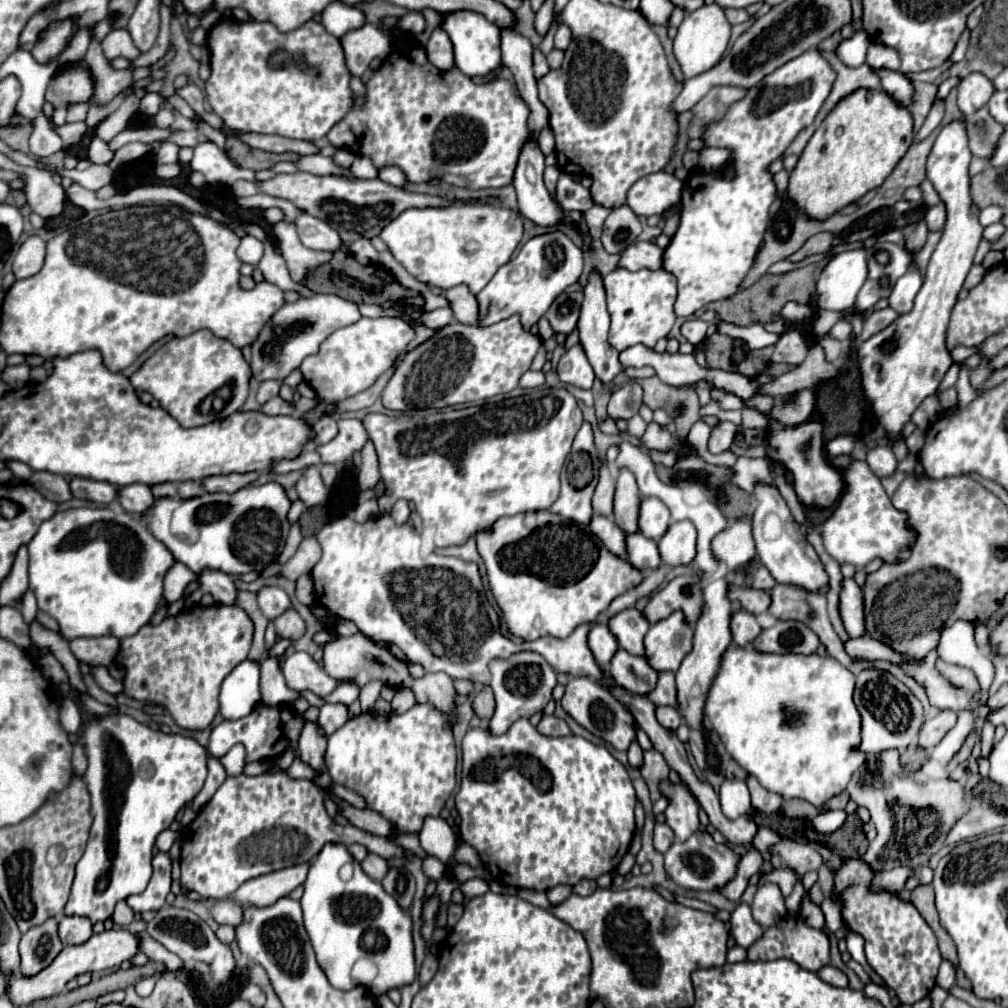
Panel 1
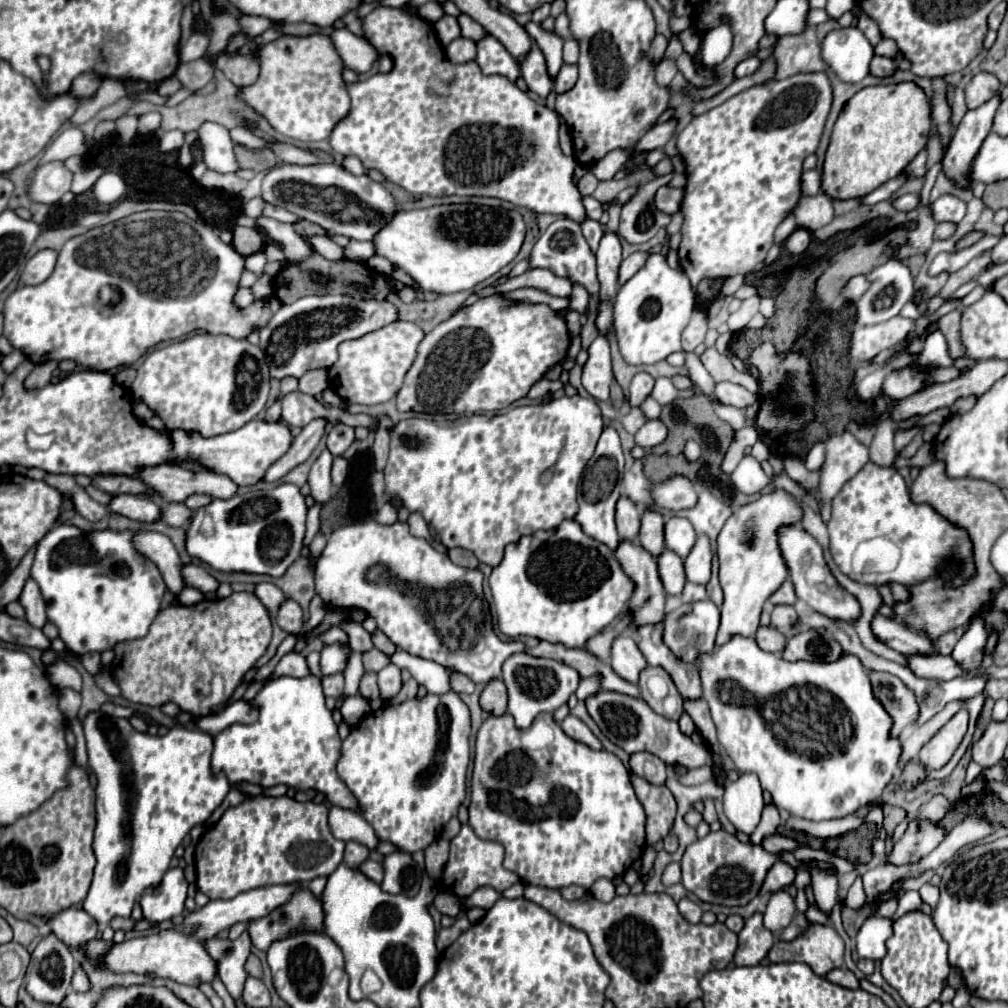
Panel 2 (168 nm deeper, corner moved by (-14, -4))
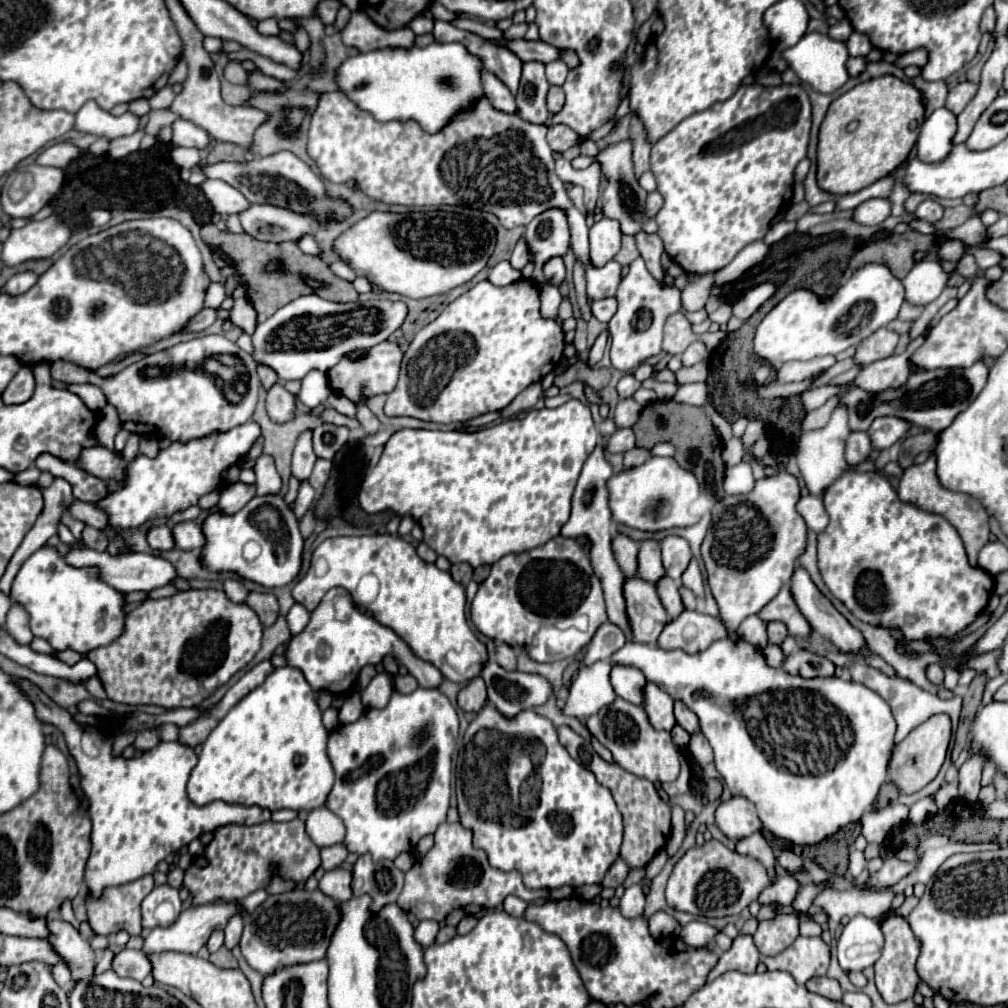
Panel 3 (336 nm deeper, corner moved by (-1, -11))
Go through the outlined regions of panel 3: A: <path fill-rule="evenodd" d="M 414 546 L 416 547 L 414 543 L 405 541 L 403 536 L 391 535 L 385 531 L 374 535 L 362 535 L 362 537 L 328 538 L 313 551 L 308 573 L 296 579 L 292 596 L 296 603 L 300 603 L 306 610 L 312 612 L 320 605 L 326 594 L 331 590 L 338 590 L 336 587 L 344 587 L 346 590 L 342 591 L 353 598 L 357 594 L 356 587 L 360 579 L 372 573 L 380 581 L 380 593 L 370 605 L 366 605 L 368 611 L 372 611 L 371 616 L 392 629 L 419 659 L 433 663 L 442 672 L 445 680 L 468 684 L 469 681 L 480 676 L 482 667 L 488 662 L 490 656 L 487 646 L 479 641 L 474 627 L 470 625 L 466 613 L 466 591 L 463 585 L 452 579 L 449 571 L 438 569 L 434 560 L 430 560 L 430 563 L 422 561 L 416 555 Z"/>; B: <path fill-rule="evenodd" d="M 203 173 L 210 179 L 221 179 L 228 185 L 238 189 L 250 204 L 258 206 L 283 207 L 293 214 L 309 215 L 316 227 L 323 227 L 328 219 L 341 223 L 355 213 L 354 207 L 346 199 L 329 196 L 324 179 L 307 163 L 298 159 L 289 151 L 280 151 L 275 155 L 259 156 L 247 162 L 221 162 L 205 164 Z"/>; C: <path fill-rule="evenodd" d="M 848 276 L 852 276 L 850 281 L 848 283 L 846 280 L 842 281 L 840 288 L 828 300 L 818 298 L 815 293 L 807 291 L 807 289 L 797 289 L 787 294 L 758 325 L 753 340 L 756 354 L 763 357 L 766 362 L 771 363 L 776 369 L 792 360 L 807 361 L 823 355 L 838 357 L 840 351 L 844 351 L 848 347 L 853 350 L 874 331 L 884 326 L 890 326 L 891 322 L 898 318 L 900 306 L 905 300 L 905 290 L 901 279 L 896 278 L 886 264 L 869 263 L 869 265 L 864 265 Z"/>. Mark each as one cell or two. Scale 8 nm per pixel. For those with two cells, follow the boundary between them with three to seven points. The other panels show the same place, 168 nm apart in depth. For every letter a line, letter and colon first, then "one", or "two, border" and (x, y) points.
A: one
B: one
C: one

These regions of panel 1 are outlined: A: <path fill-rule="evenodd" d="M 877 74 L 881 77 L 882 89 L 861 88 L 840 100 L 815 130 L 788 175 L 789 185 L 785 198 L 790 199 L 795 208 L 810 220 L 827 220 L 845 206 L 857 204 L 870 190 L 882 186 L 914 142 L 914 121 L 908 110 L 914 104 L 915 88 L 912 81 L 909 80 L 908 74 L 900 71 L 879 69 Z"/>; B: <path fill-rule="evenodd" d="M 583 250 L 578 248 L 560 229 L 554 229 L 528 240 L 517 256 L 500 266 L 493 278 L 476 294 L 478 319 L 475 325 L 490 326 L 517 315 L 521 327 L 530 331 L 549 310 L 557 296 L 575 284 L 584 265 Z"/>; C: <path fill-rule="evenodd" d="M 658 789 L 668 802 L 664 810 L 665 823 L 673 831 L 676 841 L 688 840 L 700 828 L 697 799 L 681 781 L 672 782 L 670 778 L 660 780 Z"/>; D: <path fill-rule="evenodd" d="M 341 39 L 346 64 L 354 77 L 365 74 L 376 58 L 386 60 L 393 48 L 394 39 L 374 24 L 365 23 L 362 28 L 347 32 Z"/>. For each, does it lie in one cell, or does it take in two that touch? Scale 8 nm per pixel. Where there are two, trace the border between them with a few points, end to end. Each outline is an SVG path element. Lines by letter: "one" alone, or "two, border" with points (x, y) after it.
A: two, border (881, 90), (884, 90), (900, 105), (908, 108)
B: one
C: one
D: one

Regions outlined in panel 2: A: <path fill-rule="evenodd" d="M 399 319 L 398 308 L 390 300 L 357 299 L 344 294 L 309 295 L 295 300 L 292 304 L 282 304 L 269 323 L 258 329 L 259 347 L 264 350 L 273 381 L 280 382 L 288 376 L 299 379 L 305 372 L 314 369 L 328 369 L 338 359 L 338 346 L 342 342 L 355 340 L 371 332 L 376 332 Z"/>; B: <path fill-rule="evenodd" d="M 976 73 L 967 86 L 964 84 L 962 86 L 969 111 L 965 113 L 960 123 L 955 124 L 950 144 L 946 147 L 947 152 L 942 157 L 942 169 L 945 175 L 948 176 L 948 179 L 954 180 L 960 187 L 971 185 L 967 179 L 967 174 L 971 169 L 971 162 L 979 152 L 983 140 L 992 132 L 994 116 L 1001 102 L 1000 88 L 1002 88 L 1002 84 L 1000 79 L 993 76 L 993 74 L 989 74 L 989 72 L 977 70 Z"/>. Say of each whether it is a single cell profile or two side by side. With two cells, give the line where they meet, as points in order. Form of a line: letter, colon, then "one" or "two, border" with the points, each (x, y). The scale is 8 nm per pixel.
A: one
B: two, border (999, 93), (996, 92), (977, 107), (969, 109)

